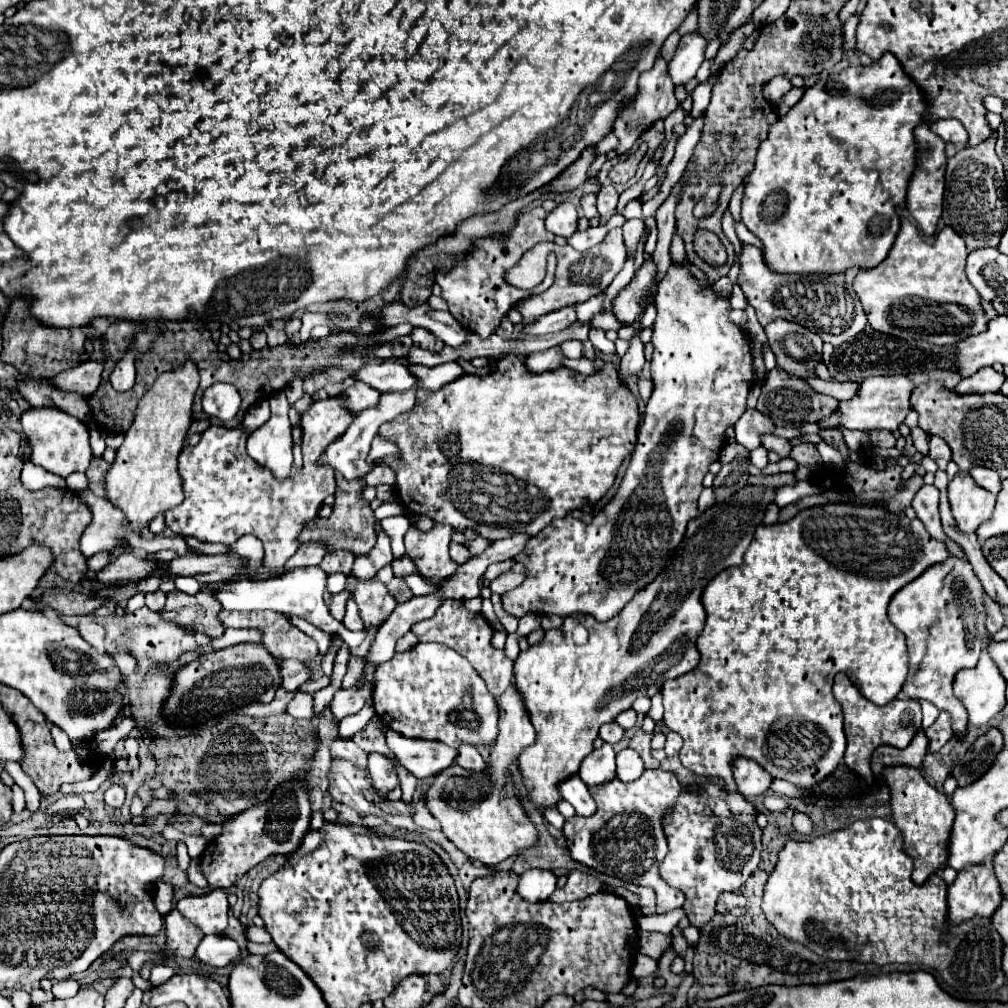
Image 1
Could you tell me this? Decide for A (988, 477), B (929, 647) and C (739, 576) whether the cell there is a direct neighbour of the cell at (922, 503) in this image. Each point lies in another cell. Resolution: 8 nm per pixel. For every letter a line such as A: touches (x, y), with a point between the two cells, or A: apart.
A: apart
B: touches (958, 556)
C: touches (933, 536)

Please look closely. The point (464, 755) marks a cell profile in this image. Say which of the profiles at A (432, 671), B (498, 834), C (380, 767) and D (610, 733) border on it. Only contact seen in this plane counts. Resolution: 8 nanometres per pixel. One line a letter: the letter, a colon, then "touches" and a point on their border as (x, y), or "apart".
A: touches (468, 742)
B: touches (469, 770)
C: apart
D: apart

